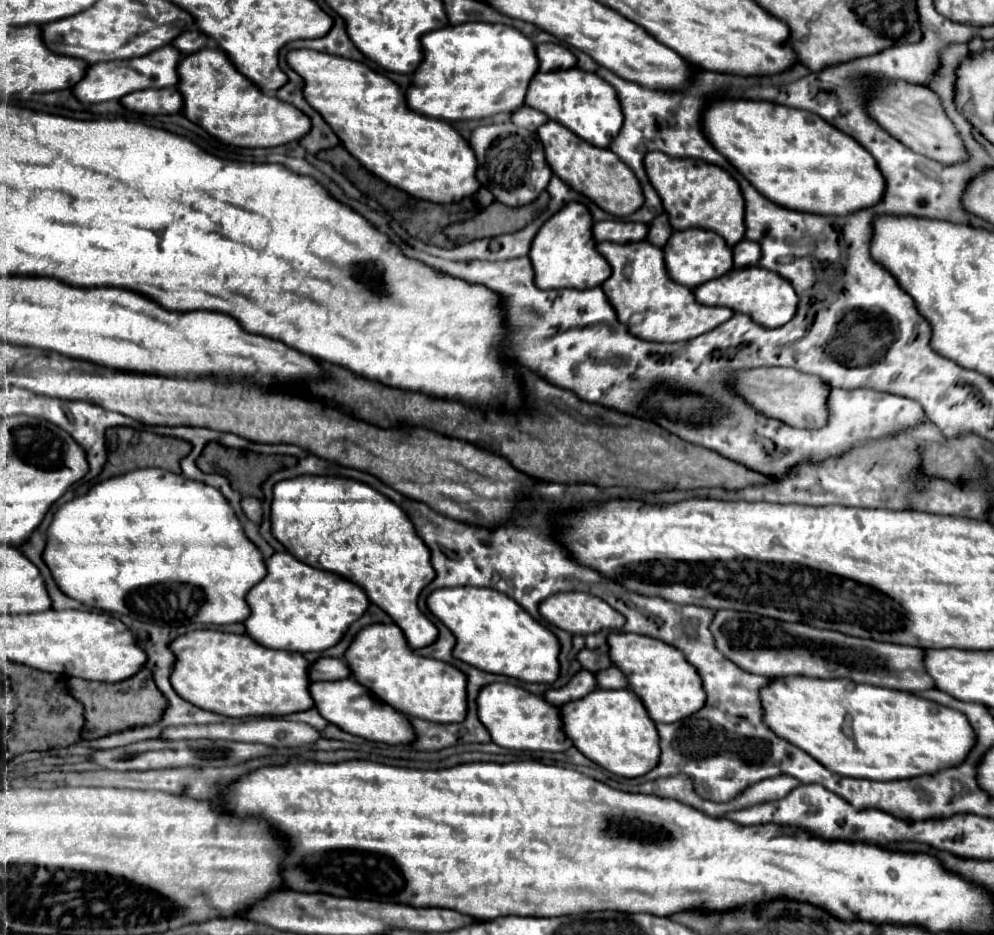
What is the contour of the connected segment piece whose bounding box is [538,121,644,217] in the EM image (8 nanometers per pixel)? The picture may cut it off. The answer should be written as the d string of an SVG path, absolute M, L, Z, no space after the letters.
M556 121L544 123L538 129L538 135L544 143L546 161L550 163L552 171L564 183L568 183L574 191L590 197L600 209L604 209L606 213L612 213L614 217L626 217L642 207L644 195L642 195L642 187L640 187L636 175L610 149L600 149L600 147L586 143L584 139L570 133L564 125L560 125Z

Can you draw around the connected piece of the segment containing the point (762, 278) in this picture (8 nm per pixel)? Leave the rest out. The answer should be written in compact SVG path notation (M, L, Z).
M764 267L732 269L730 273L694 289L694 295L704 305L724 305L734 309L736 313L750 315L762 327L786 325L796 315L796 309L798 309L798 295L792 283Z

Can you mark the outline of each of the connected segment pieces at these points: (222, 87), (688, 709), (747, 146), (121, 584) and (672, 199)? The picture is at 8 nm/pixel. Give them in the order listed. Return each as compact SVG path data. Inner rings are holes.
M202 49L186 55L178 65L180 93L184 95L184 115L202 125L210 135L236 147L276 147L300 141L312 127L310 117L292 103L264 95L246 79L222 49Z
M610 633L608 635L610 659L628 677L630 689L644 701L650 717L656 723L676 723L694 715L706 703L706 691L694 665L690 665L682 651L654 637L636 633Z
M716 101L704 113L704 131L712 145L770 201L792 211L844 217L860 209L874 207L886 191L886 179L874 157L850 135L838 131L818 115L768 101Z
M156 467L136 469L136 471L130 471L126 475L112 477L108 481L102 481L96 487L92 487L86 495L64 503L58 509L58 513L54 515L54 521L48 529L48 543L46 543L46 551L42 557L44 557L46 565L50 567L54 581L68 597L72 597L88 607L94 607L94 609L102 609L102 611L110 611L110 613L118 613L118 615L128 615L132 619L142 619L144 623L166 623L168 627L178 627L184 623L228 625L228 623L246 621L250 615L250 607L246 603L246 593L266 577L264 557L262 557L260 549L244 533L244 527L242 527L240 519L236 517L234 509L230 507L228 499L218 489L214 489L206 483L198 483L194 479L186 479L184 475L176 475L176 473L170 473L166 469L156 469Z
M648 153L644 159L646 173L654 189L658 191L666 213L670 215L670 223L674 229L700 227L710 229L726 239L730 247L734 247L740 239L744 239L744 197L738 183L718 165L698 161L698 159L674 159L664 153Z

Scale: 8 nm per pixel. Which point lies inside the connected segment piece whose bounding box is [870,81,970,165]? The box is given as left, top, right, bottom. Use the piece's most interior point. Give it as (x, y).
(914, 115)

